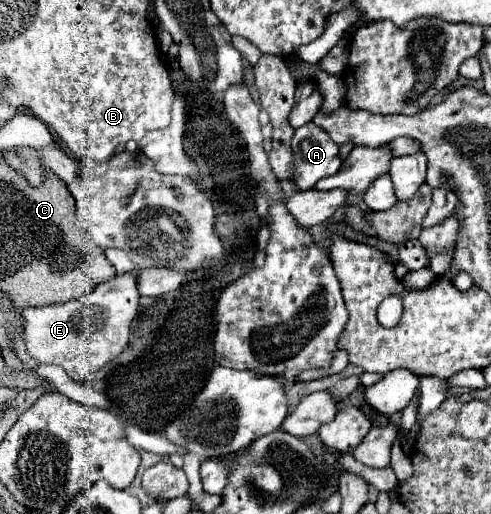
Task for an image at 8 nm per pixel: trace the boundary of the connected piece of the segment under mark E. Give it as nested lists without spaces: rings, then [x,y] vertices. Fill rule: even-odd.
[[[136,271],[116,275],[98,285],[92,293],[60,305],[28,307],[24,311],[24,341],[32,359],[38,363],[54,363],[62,367],[74,381],[84,383],[90,373],[116,359],[128,345],[130,323],[138,313],[140,293],[136,287]]]

